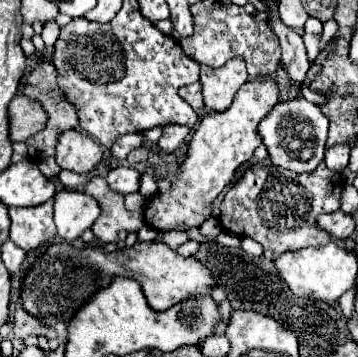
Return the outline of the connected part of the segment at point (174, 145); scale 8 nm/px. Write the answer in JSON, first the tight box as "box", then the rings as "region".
{"box":[159,124,191,152],"region":[[[169,124],[169,126],[163,126],[163,134],[161,134],[161,138],[159,138],[159,148],[163,150],[163,152],[175,152],[183,142],[185,142],[185,138],[187,138],[187,134],[189,134],[191,130],[187,128],[187,126],[179,126],[179,124]]]}

